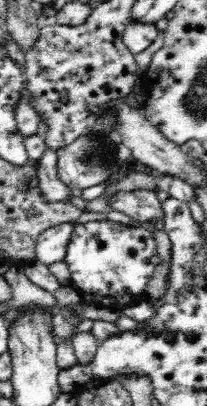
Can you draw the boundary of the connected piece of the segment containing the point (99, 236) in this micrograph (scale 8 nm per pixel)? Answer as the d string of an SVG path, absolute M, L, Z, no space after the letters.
M106 219L76 224L64 261L70 269L71 281L81 291L84 304L121 309L132 302L134 296L145 296L146 283L162 258L158 256L156 241L149 231Z

